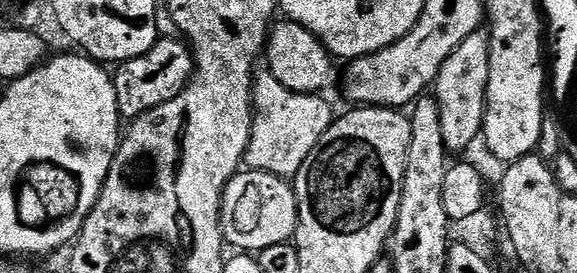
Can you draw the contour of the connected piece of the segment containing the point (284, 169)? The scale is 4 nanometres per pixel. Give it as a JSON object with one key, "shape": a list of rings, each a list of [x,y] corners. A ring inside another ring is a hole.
{"shape":[[[266,67],[259,69],[254,75],[250,93],[254,116],[252,138],[248,140],[246,150],[246,165],[249,170],[258,173],[292,179],[320,144],[321,135],[331,127],[334,112],[323,101],[323,96],[290,91],[282,87],[282,83],[278,83],[278,79],[274,79],[273,73]]]}

